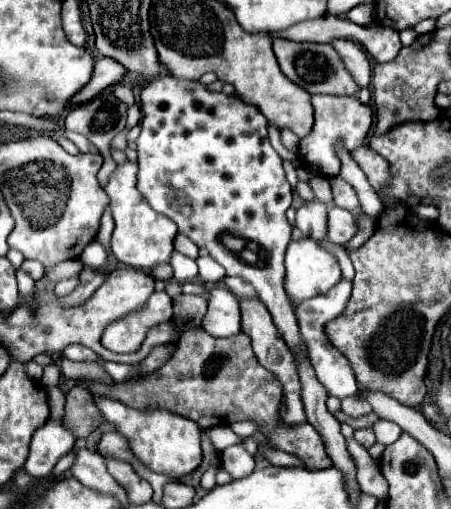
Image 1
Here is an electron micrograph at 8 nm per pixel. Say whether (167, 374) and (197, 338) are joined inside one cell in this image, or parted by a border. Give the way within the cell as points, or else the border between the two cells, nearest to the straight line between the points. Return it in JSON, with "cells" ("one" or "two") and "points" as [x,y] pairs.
{"cells":"one","points":[[188,357]]}

